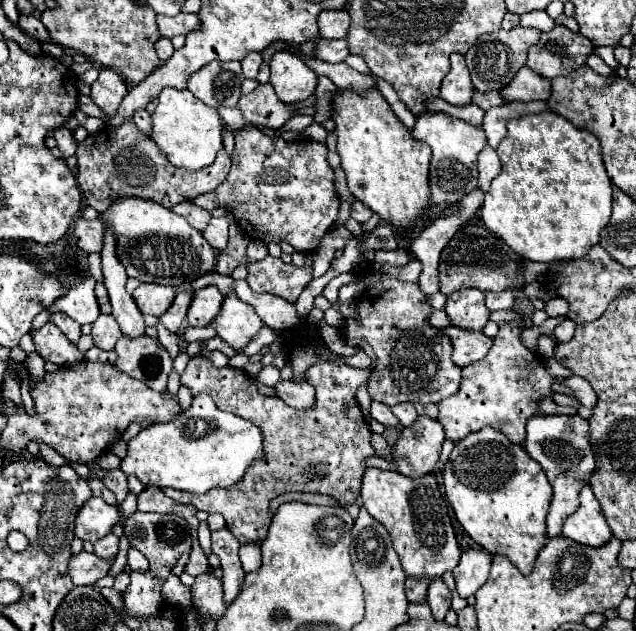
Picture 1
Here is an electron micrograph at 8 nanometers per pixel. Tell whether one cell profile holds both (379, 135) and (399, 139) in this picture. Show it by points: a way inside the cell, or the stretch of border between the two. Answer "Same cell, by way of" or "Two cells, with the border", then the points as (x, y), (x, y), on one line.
Same cell, by way of (389, 143)

